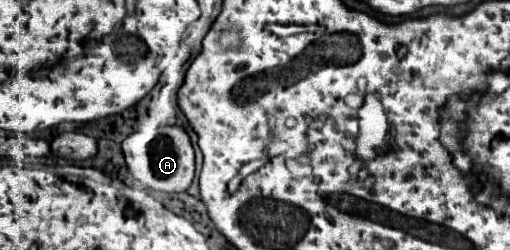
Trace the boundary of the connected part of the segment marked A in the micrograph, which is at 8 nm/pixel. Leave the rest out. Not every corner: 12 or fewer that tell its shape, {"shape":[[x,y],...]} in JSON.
{"shape":[[180,125],[134,131],[122,151],[134,179],[180,193],[194,147]]}

